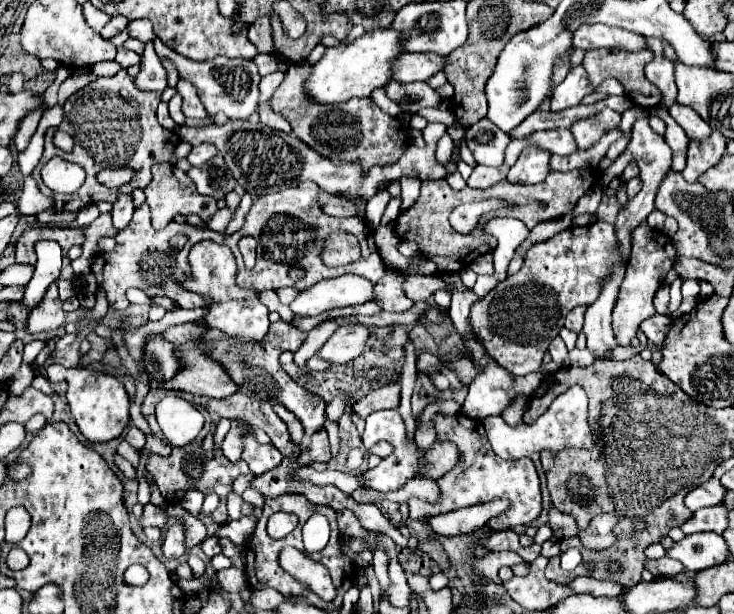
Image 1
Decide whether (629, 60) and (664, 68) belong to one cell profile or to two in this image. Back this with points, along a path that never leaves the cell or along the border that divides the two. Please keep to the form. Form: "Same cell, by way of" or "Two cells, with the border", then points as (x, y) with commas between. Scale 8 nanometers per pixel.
Two cells, with the border (649, 48), (654, 52), (654, 60), (645, 66), (645, 74), (648, 81), (656, 85), (662, 92), (662, 105)

